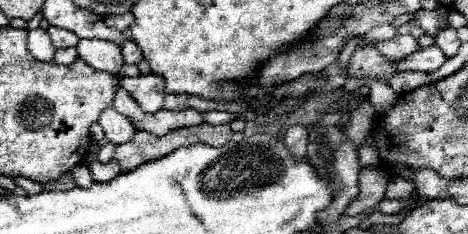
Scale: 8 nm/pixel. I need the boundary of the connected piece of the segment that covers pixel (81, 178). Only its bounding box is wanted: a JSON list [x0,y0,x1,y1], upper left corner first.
[72,165,94,189]

